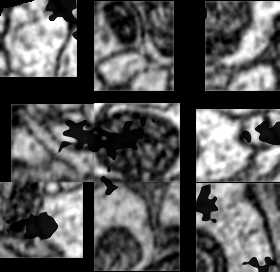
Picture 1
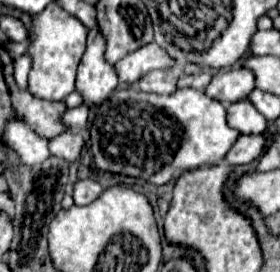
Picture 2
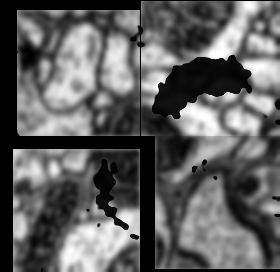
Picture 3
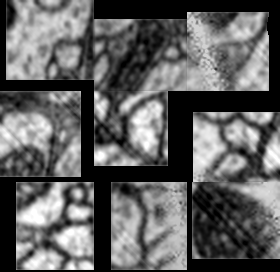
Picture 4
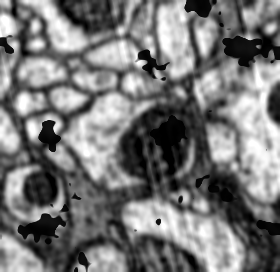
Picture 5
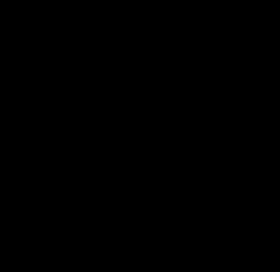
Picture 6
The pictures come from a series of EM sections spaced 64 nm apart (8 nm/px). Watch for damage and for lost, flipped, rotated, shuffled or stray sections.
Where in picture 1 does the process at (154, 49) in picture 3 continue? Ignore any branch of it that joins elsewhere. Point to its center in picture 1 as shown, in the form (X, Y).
(116, 72)

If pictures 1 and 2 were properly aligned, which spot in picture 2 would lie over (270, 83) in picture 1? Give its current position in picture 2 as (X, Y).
(253, 83)

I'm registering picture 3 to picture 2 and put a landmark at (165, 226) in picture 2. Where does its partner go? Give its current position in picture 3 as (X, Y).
(179, 223)

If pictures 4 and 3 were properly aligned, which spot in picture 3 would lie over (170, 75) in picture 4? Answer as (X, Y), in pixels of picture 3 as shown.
(87, 240)

